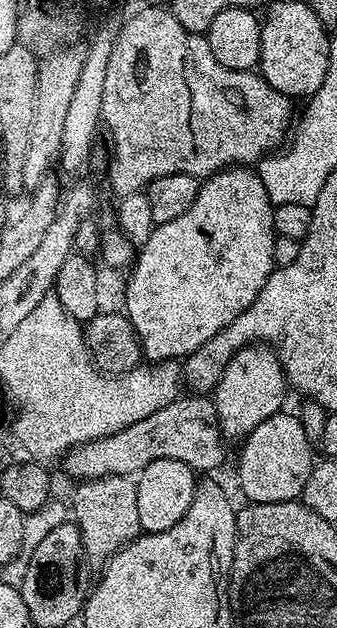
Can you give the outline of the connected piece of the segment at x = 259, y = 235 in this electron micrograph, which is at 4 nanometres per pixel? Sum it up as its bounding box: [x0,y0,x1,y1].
[125,166,275,361]

